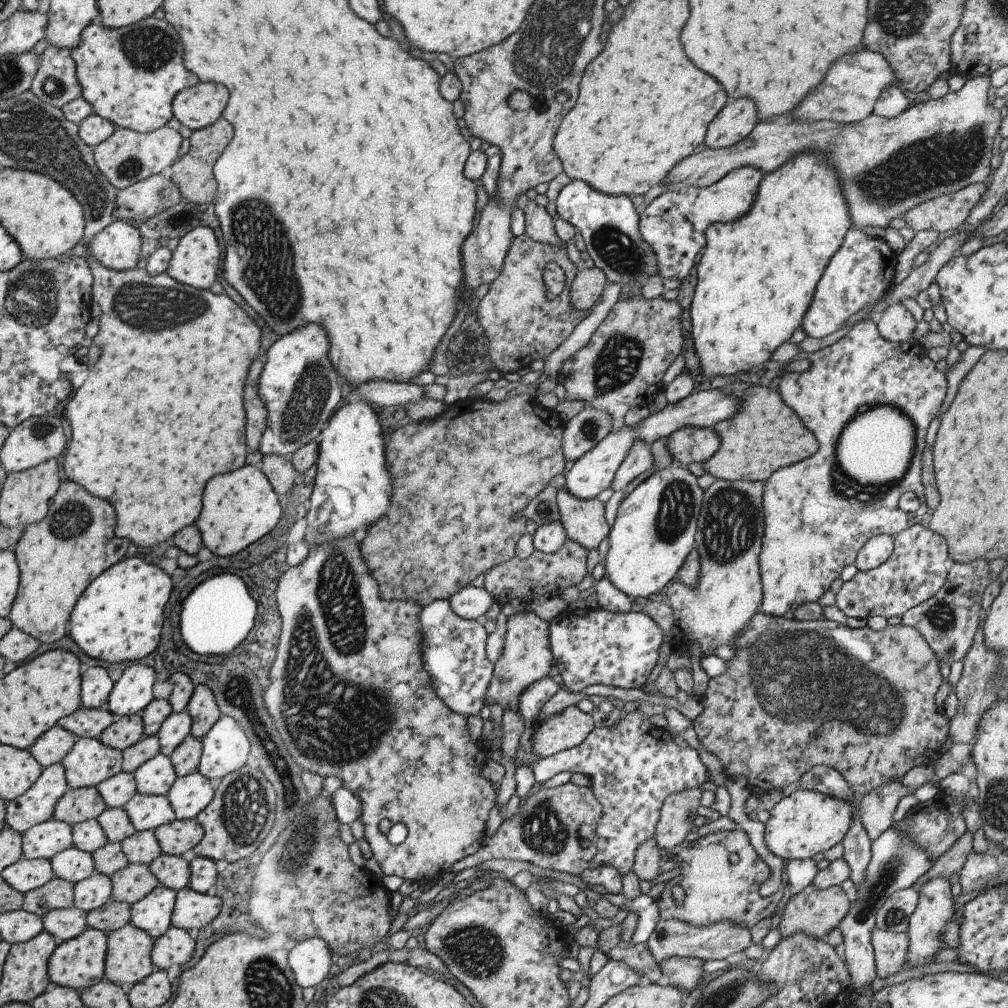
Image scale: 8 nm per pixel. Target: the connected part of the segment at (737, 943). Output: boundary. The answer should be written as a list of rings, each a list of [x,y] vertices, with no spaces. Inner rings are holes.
[[[660,918],[649,934],[646,944],[655,962],[658,963],[669,957],[691,957],[701,961],[724,959],[729,954],[735,954],[735,952],[748,948],[752,942],[749,928],[728,920],[702,927],[679,919]]]

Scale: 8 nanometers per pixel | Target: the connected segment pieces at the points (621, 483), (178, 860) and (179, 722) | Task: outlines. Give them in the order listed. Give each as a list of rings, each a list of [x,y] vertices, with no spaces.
[[[636,441],[624,458],[624,461],[617,467],[611,479],[609,488],[614,492],[623,490],[631,480],[635,480],[639,474],[650,471],[652,468],[652,457],[649,452],[649,445]]]
[[[160,854],[148,864],[159,885],[178,891],[188,886],[189,865],[182,857]]]
[[[185,711],[173,713],[160,724],[156,737],[158,738],[160,753],[169,757],[170,754],[181,744],[185,736],[190,734],[191,719]]]

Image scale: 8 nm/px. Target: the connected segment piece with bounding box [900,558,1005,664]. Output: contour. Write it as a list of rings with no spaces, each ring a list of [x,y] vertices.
[[[976,558],[970,563],[952,561],[950,563],[951,566],[937,592],[934,592],[933,596],[921,604],[906,610],[900,620],[902,625],[909,625],[921,634],[934,652],[939,664],[951,664],[956,660],[962,660],[969,650],[973,635],[977,630],[983,589],[991,580],[997,578],[999,571],[1005,564],[1001,558],[989,561]]]

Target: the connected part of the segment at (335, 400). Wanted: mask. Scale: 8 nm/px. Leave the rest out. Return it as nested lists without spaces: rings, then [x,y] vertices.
[[[305,324],[295,332],[280,336],[262,357],[263,368],[258,378],[258,395],[265,403],[266,427],[258,440],[258,451],[262,455],[278,454],[290,460],[291,455],[303,445],[317,440],[317,434],[326,425],[329,415],[336,409],[341,397],[341,378],[327,358],[327,334],[319,324]]]

